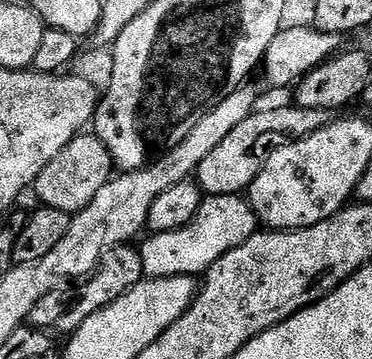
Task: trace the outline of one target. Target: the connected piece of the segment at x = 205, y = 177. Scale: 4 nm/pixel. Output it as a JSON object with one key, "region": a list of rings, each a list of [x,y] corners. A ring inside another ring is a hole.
{"region":[[[295,103],[284,105],[281,109],[262,109],[242,119],[242,123],[238,123],[238,127],[234,127],[234,131],[230,131],[230,135],[226,135],[226,139],[222,139],[222,143],[218,143],[218,147],[214,147],[206,159],[202,159],[194,179],[207,196],[243,194],[254,183],[258,171],[262,171],[266,159],[270,159],[278,147],[306,139],[330,121],[329,110],[307,109]]]}

